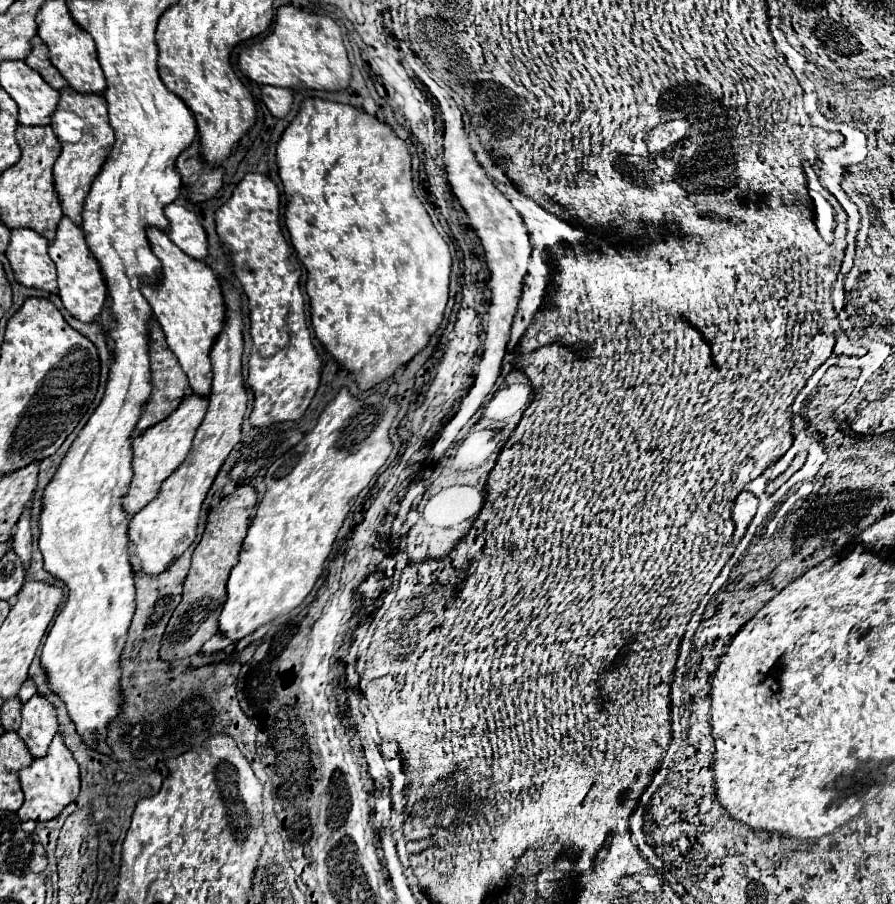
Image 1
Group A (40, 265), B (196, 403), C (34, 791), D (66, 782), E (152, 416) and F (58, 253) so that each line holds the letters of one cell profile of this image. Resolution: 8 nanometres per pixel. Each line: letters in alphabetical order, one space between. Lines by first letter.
A
B
C D
E
F

